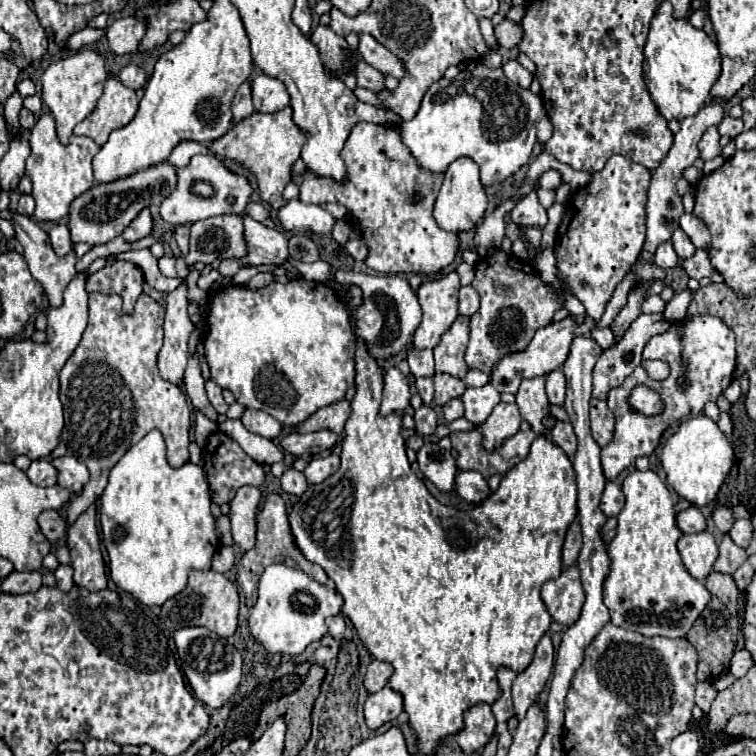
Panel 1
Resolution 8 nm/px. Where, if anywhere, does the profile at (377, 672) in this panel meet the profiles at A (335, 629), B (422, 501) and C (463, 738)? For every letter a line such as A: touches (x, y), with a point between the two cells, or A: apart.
A: apart
B: touches (389, 664)
C: apart

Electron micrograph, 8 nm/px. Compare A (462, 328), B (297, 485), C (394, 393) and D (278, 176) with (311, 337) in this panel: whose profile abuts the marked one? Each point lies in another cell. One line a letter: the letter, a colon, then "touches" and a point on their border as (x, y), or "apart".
A: apart
B: apart
C: apart
D: apart

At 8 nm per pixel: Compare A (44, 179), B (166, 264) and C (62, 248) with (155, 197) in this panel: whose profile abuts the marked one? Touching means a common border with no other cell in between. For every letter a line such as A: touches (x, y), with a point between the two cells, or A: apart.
A: touches (78, 196)
B: apart
C: touches (69, 234)

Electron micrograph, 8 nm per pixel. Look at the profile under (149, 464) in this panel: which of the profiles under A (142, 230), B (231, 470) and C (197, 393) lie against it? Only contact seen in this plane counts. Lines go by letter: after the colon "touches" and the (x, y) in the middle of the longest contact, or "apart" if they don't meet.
A: apart
B: touches (208, 483)
C: apart

